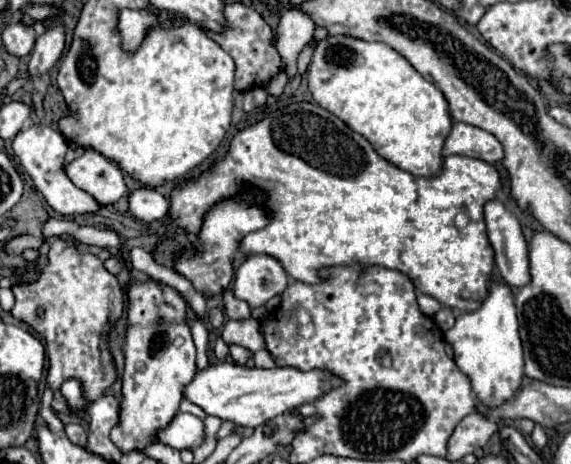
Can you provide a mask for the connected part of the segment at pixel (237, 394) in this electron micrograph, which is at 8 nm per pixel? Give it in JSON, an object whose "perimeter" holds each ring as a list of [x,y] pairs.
{"perimeter":[[[221,361],[209,365],[203,371],[197,371],[193,381],[185,385],[183,397],[197,407],[201,407],[207,415],[219,417],[221,421],[233,421],[243,427],[257,427],[265,421],[299,407],[303,403],[315,401],[333,385],[339,385],[337,377],[331,377],[323,371],[299,371],[293,367],[275,367],[275,369],[257,369],[257,367],[241,367],[233,361]]]}

